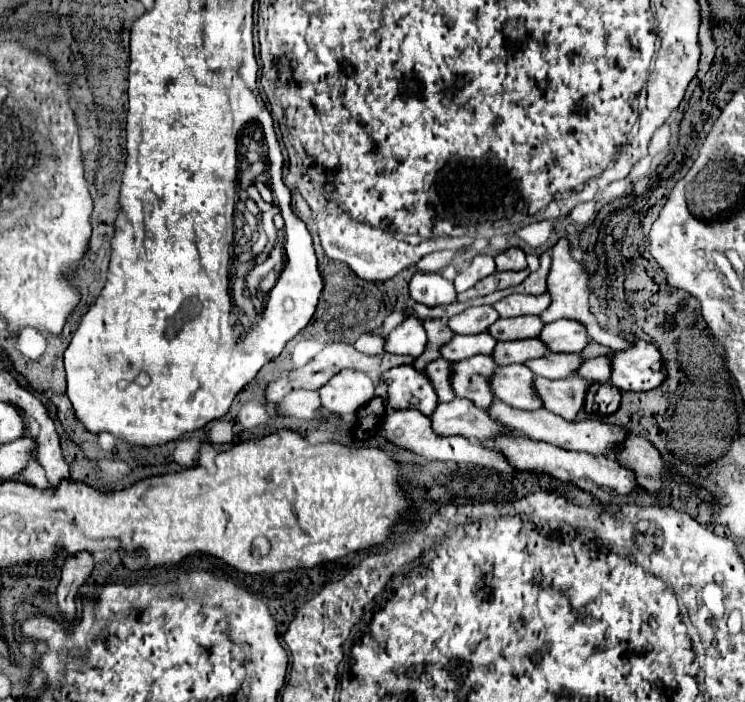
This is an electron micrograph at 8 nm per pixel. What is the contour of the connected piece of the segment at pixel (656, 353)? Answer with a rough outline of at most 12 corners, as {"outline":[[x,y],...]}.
{"outline":[[645,341],[613,353],[613,385],[651,391],[667,377]]}

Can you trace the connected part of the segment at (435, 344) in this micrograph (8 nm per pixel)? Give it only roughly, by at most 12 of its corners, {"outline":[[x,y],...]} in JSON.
{"outline":[[441,319],[423,321],[429,345],[413,363],[425,369],[441,357],[441,347],[449,343],[455,331]]}

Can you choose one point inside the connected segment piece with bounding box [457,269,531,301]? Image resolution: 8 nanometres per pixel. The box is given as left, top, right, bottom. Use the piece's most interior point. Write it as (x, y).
(498, 280)

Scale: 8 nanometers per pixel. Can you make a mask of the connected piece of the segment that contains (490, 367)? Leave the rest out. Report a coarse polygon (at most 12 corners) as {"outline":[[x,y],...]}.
{"outline":[[491,355],[453,363],[457,397],[489,407],[495,399]]}

